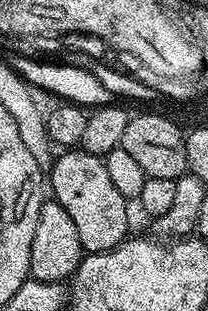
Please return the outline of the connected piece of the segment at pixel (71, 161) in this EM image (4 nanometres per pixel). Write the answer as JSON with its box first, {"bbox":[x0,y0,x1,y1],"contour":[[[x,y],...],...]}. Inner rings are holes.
{"bbox":[48,150,130,253],"contour":[[[81,150],[63,151],[48,170],[48,184],[49,187],[50,184],[54,187],[53,199],[58,200],[60,206],[64,206],[64,210],[68,210],[68,215],[72,217],[76,231],[80,234],[83,253],[107,252],[127,239],[126,227],[130,224],[130,212],[126,209],[129,208],[128,202],[120,194],[120,190],[112,186],[112,178],[108,174],[108,166],[103,157],[93,156],[91,152]]]}

